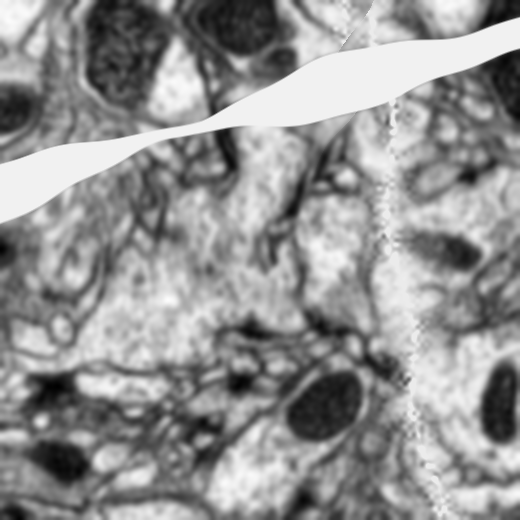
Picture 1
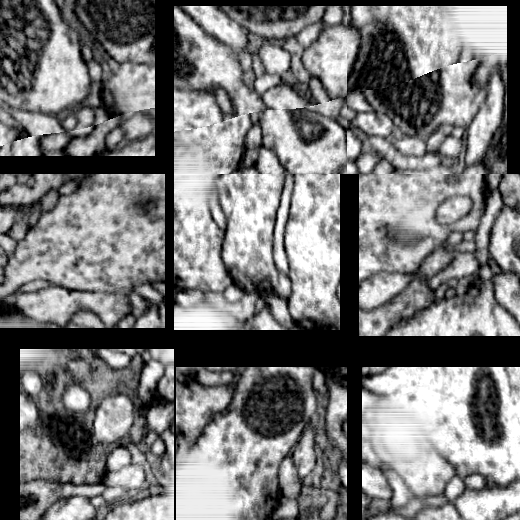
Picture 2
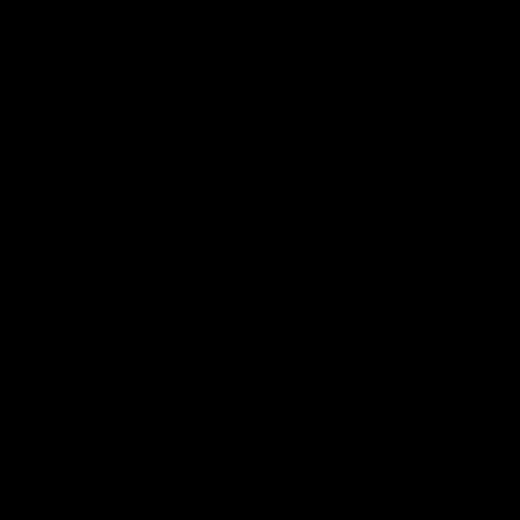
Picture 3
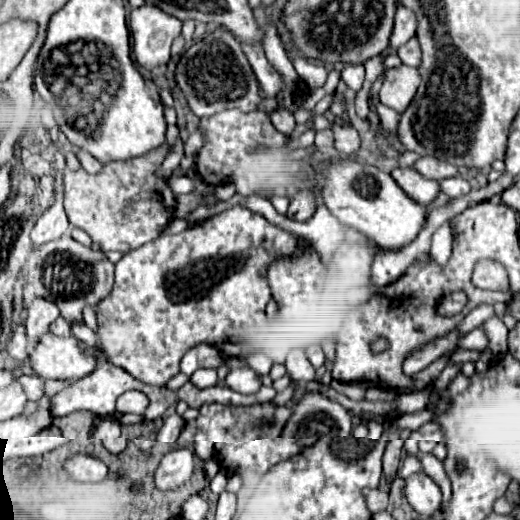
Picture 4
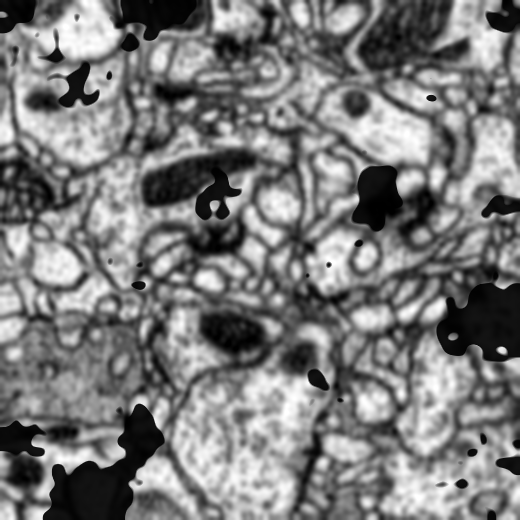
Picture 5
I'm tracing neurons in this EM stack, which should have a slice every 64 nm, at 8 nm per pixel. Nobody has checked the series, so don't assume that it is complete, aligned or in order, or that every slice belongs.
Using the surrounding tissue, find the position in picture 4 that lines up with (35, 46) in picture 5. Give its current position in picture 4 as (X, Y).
(81, 144)

